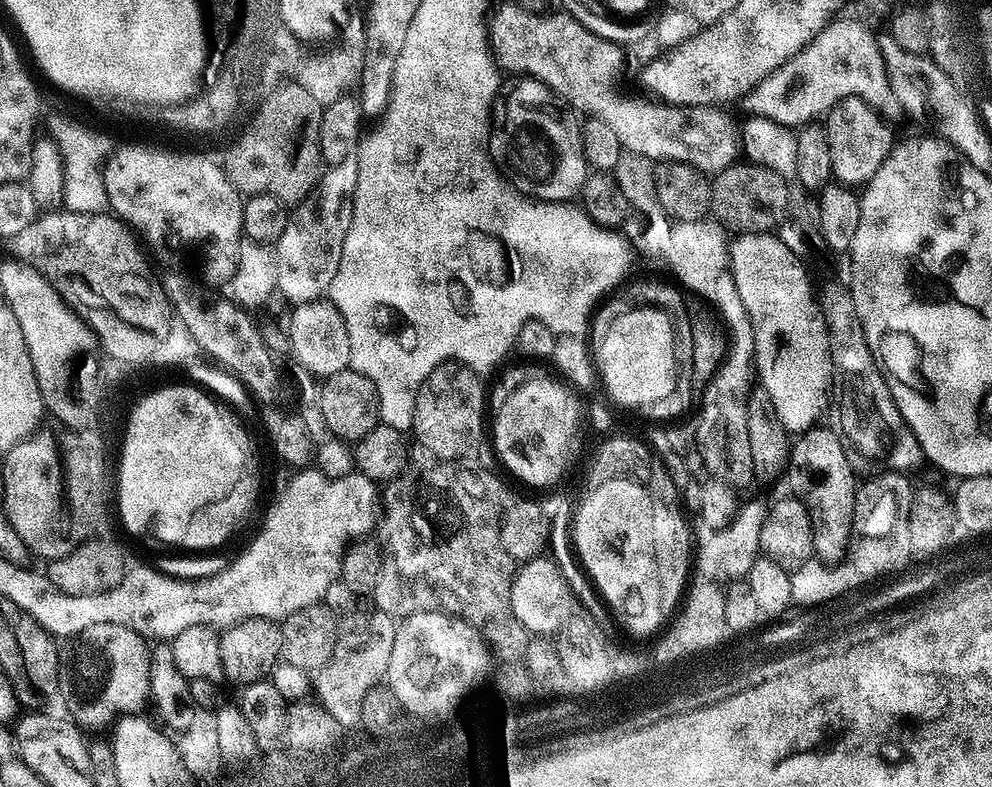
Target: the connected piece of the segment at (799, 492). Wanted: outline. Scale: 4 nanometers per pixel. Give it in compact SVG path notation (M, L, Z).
M810 427L795 437L796 445L794 443L791 445L790 455L786 460L788 462L788 484L793 488L789 489L797 497L804 500L812 515L816 548L820 548L820 552L840 556L840 548L844 548L844 536L848 536L848 530L852 527L852 519L854 518L854 498L858 487L855 472L857 469L854 467L853 461L848 459L846 450L842 450L842 442L838 442L838 434L833 432L831 427L820 427Z

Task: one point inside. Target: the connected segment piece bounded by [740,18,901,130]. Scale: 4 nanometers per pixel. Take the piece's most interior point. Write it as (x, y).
(843, 60)

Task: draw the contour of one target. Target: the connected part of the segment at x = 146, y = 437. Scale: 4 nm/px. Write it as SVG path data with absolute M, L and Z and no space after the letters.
M168 384L165 388L156 388L153 392L146 393L133 408L127 409L126 415L133 423L122 430L124 445L120 448L120 481L115 481L114 488L117 493L120 491L120 520L130 535L138 536L138 538L157 536L165 544L170 540L176 540L178 530L188 515L192 513L192 508L196 507L198 502L220 493L226 482L232 481L240 473L238 440L230 435L230 428L226 424L220 423L220 417L215 413L216 403L217 401L203 387L195 388L192 384Z

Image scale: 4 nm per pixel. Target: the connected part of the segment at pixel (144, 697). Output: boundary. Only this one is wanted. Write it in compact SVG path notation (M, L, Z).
M102 622L82 630L62 656L60 692L72 707L71 719L96 728L119 714L136 714L150 700L145 637L121 624Z

